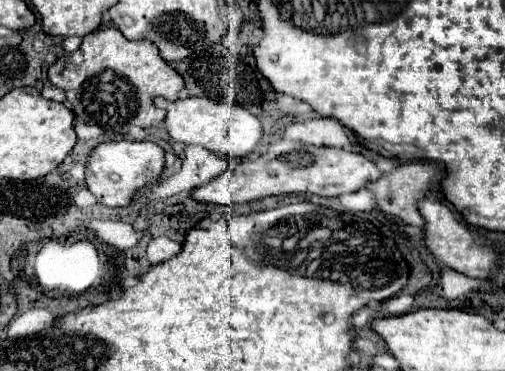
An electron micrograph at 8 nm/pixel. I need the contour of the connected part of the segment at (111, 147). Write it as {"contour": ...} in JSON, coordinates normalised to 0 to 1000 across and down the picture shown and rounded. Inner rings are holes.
{"contour":[[[210,383],[198,388],[174,431],[170,496],[174,512],[202,544],[206,555],[257,555],[265,534],[301,491],[317,480],[325,458],[325,404],[305,383]]]}

